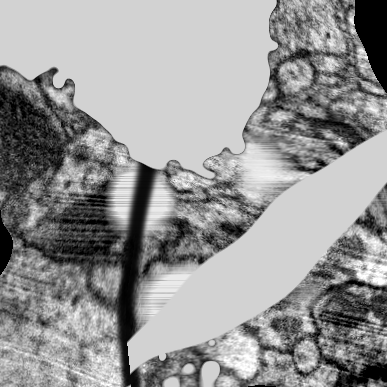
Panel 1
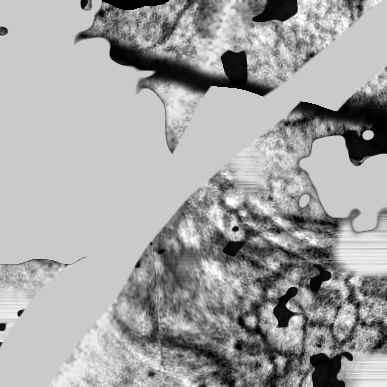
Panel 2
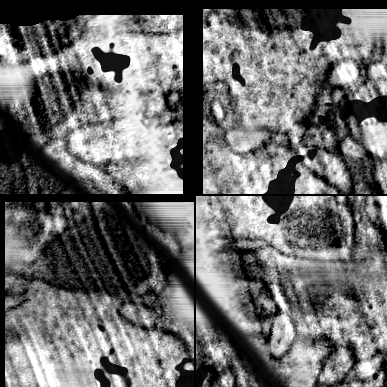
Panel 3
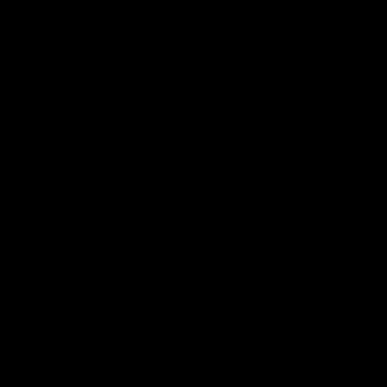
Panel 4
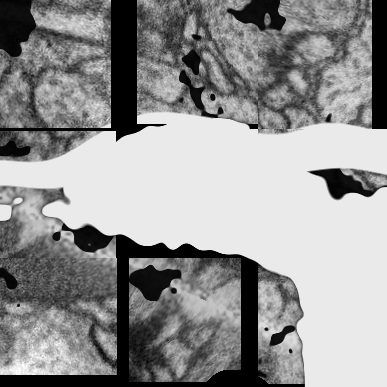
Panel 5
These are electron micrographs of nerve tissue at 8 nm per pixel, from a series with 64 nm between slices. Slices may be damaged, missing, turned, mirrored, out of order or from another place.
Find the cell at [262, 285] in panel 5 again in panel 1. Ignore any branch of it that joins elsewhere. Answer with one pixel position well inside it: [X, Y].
[306, 355]

